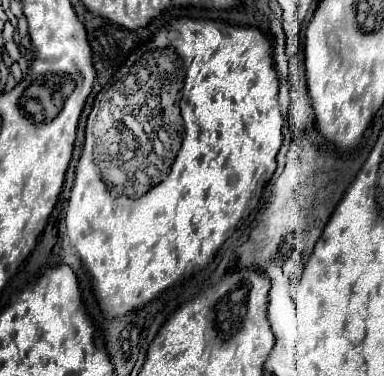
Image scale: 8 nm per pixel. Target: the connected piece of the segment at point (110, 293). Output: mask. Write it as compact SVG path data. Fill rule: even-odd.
M174 19L166 27L166 33L162 33L158 49L166 49L166 45L186 65L186 81L182 81L186 141L182 141L182 153L178 153L170 177L154 189L158 165L138 165L138 173L102 173L102 181L106 181L106 189L102 189L102 181L94 173L94 157L90 157L94 129L86 125L86 143L76 165L76 179L68 201L68 239L90 273L94 295L108 319L118 319L144 307L176 281L202 271L242 219L258 205L264 185L276 171L276 153L282 145L284 119L278 109L278 75L272 65L272 45L262 31L210 19Z

